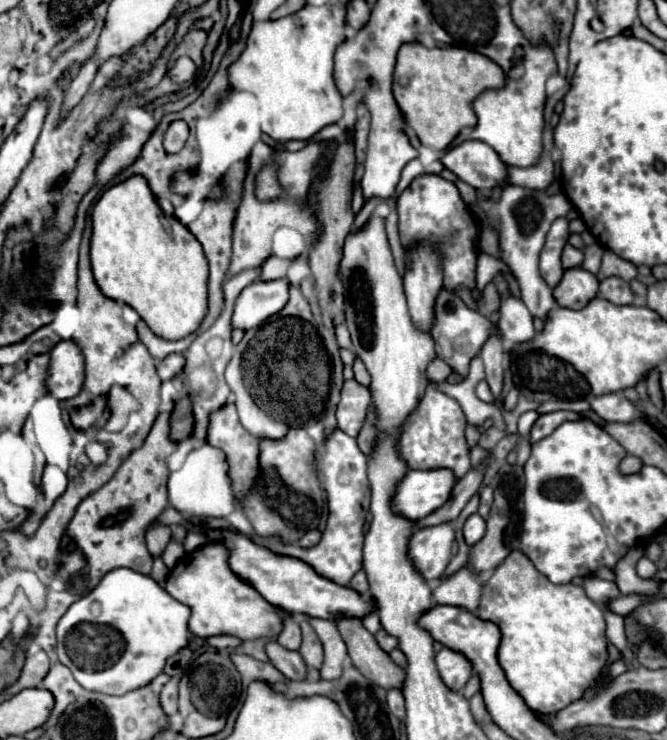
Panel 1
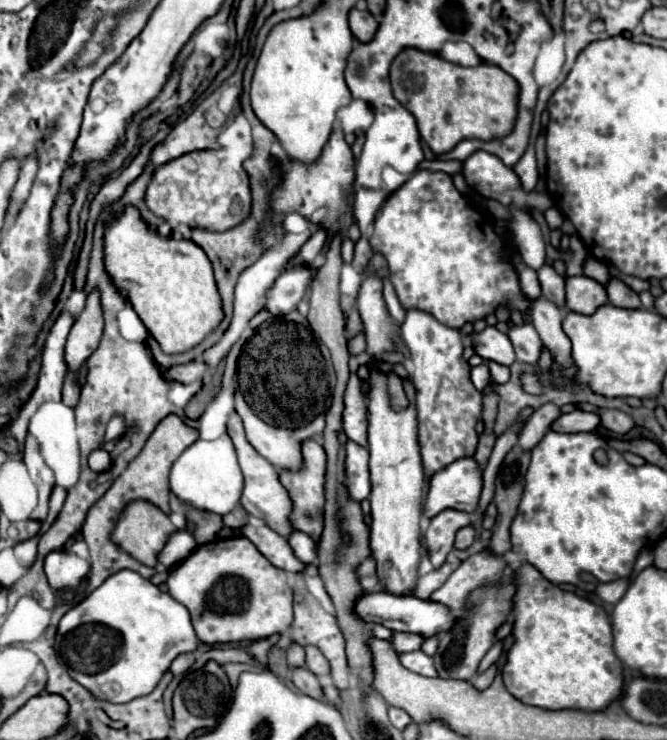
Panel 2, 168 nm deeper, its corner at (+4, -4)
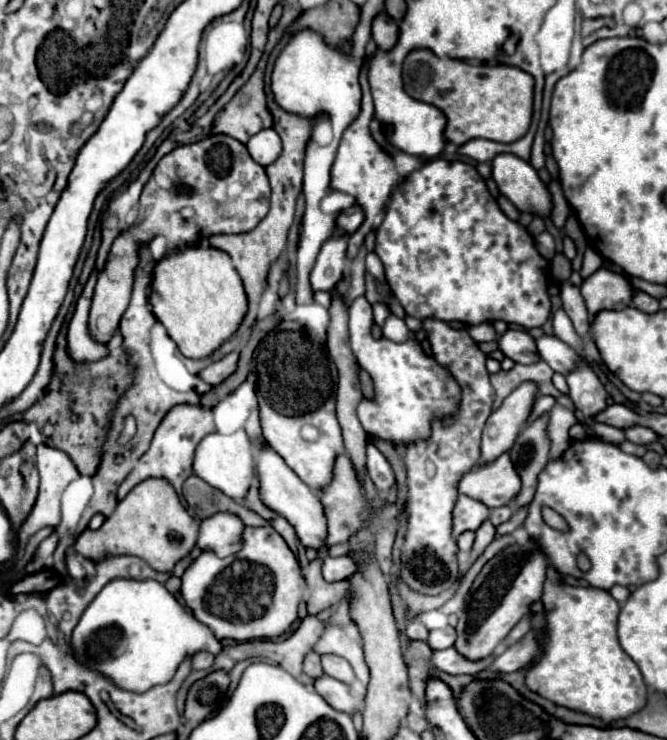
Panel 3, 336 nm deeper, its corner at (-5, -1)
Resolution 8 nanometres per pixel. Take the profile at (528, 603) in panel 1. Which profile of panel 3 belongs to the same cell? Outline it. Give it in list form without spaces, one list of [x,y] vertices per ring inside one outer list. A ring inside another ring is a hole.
[[[548,566],[540,600],[546,616],[546,644],[542,656],[526,670],[526,686],[556,706],[584,712],[604,722],[638,712],[646,704],[646,684],[638,666],[618,642],[618,602],[606,590],[564,584],[552,566]]]

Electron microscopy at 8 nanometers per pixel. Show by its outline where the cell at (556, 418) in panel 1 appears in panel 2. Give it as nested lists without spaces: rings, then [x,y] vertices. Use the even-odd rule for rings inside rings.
[[[575,409],[567,415],[561,415],[553,423],[553,431],[557,433],[581,433],[581,431],[595,431],[601,423],[601,417],[597,413],[587,413],[581,409]]]

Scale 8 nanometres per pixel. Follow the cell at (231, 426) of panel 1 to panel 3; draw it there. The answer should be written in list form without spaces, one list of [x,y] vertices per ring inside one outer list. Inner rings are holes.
[[[262,444],[258,448],[258,458],[256,458],[256,468],[258,468],[258,490],[260,490],[260,500],[266,508],[270,508],[274,514],[286,518],[286,522],[294,528],[296,538],[314,550],[320,548],[324,536],[326,536],[326,518],[324,510],[320,504],[320,498],[314,496],[310,486],[306,486],[288,466],[286,462],[268,446]]]

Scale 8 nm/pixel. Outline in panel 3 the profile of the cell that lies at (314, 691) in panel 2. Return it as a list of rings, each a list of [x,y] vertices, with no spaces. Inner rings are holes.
[[[326,674],[320,676],[318,680],[314,680],[314,688],[332,708],[336,708],[340,712],[354,714],[356,710],[360,710],[364,706],[364,700],[354,698],[344,682],[338,682],[336,678],[330,678]]]

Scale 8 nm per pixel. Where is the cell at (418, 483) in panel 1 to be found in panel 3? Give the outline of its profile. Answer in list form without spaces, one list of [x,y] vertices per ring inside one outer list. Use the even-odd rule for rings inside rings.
[[[508,454],[490,464],[476,464],[458,480],[458,492],[466,494],[488,508],[506,506],[520,490],[520,478]]]

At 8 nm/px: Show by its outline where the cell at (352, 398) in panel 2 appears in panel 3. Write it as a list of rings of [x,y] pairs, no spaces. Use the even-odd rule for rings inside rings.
[[[354,316],[350,320],[350,342],[352,342],[352,350],[354,350],[354,356],[360,364],[362,370],[366,370],[372,380],[374,380],[374,390],[376,390],[376,396],[374,400],[362,400],[360,406],[358,406],[358,418],[362,422],[362,428],[366,430],[368,436],[374,436],[374,438],[382,438],[382,440],[388,440],[388,442],[394,442],[394,444],[410,444],[414,440],[420,440],[420,438],[428,438],[430,436],[430,420],[434,416],[448,416],[452,412],[456,412],[458,408],[458,400],[460,400],[460,388],[458,384],[454,382],[454,378],[442,368],[436,364],[434,358],[426,356],[420,348],[420,344],[416,344],[412,338],[414,334],[410,334],[410,340],[402,342],[402,344],[396,344],[392,340],[386,340],[386,338],[380,338],[380,340],[374,340],[372,334],[370,334],[370,320],[368,324],[364,324],[364,316]]]

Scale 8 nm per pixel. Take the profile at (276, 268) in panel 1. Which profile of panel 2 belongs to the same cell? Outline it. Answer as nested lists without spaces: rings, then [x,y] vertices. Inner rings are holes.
[[[319,227],[319,229],[309,237],[309,241],[303,245],[303,249],[301,249],[299,255],[293,259],[293,263],[297,263],[297,265],[311,265],[313,259],[317,257],[317,253],[323,249],[325,241],[327,241],[327,231]]]

